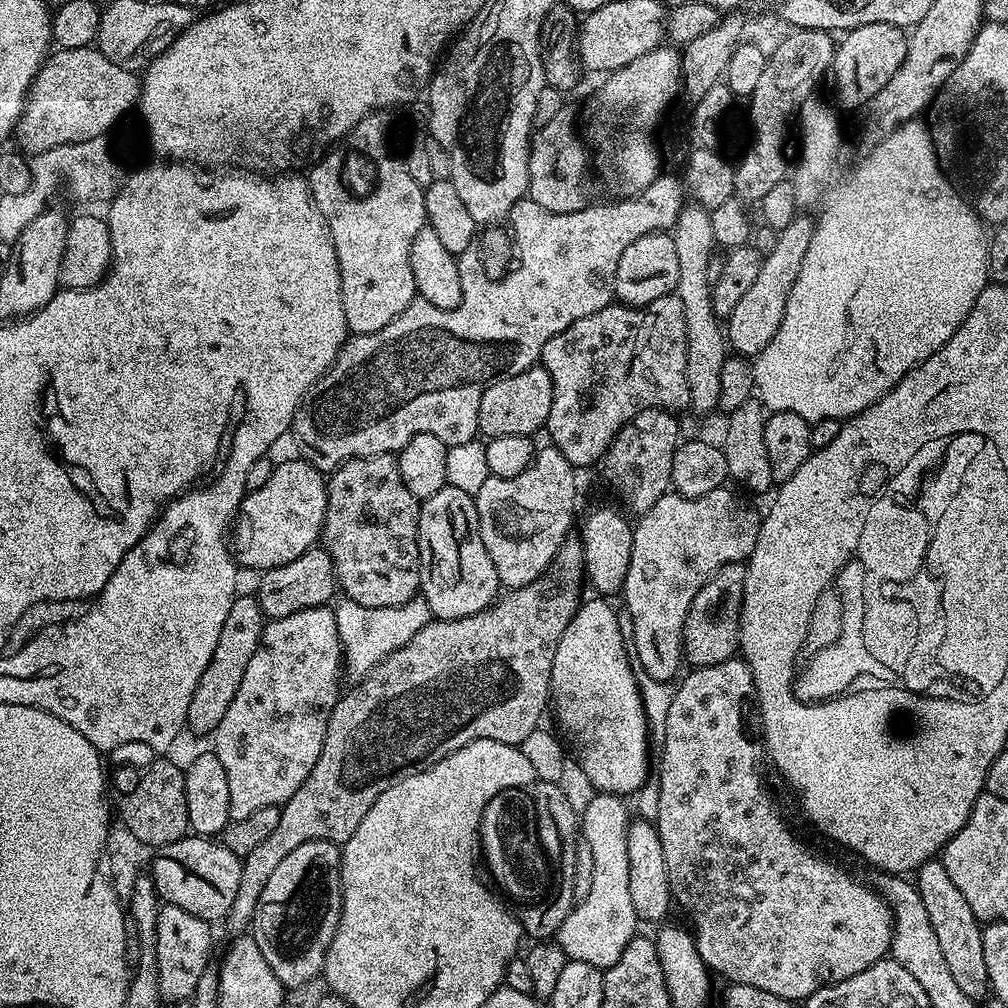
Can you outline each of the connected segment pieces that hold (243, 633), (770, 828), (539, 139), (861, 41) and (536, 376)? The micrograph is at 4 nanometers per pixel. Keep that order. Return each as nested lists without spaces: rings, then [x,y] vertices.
[[[237,595],[230,606],[230,614],[226,614],[222,634],[218,634],[218,646],[214,646],[214,658],[210,658],[210,666],[202,670],[202,678],[198,678],[194,698],[190,698],[187,722],[189,729],[193,728],[196,732],[208,732],[208,734],[215,733],[218,722],[222,722],[226,710],[230,710],[230,702],[234,702],[234,694],[238,694],[238,686],[242,686],[242,674],[246,674],[246,666],[250,658],[254,658],[254,650],[258,650],[265,623],[265,614],[260,609],[260,602],[255,595]]]
[[[733,658],[726,662],[718,662],[714,666],[692,668],[689,673],[684,681],[681,679],[675,685],[676,693],[673,694],[672,701],[668,704],[668,713],[664,716],[664,753],[660,756],[660,793],[656,796],[656,816],[654,815],[656,832],[660,835],[666,858],[666,870],[673,901],[692,919],[691,927],[694,929],[698,954],[704,965],[717,977],[725,976],[726,981],[733,984],[745,984],[766,990],[767,993],[776,994],[778,998],[789,1002],[795,1002],[795,1000],[803,1002],[822,985],[837,984],[854,974],[862,974],[862,970],[874,966],[889,955],[892,946],[892,911],[875,888],[867,883],[864,885],[858,877],[851,876],[846,869],[839,868],[834,861],[811,852],[792,833],[791,826],[784,821],[775,798],[768,793],[768,788],[760,777],[760,767],[763,766],[764,760],[766,764],[766,748],[758,739],[758,732],[753,724],[756,687],[748,663],[743,658]]]
[[[560,108],[544,125],[541,123],[539,127],[532,133],[532,142],[528,145],[528,194],[527,199],[538,202],[538,206],[546,206],[546,210],[554,210],[558,214],[570,214],[571,212],[577,212],[583,208],[589,207],[590,199],[588,200],[588,160],[590,164],[590,152],[584,144],[580,141],[580,136],[576,133],[576,112],[572,108]]]
[[[870,22],[870,26],[858,26],[843,33],[830,69],[830,80],[836,83],[836,92],[841,102],[848,108],[867,105],[874,94],[878,94],[878,90],[882,90],[882,86],[886,86],[886,82],[898,74],[898,66],[902,66],[907,49],[908,36],[905,29],[890,22]]]
[[[533,366],[522,370],[522,374],[501,376],[487,385],[482,394],[482,402],[478,402],[479,435],[484,438],[493,436],[530,436],[535,437],[536,431],[543,429],[548,422],[550,402],[552,401],[552,379],[543,366]]]

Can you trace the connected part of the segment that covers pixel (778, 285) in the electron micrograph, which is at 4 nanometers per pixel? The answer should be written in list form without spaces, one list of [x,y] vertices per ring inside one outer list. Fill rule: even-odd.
[[[797,214],[786,229],[777,233],[774,248],[761,259],[757,280],[726,317],[726,344],[735,355],[754,358],[766,350],[766,346],[770,346],[770,338],[778,334],[778,326],[782,326],[782,314],[786,314],[790,290],[797,281],[798,270],[802,270],[802,258],[806,258],[806,250],[812,241],[812,230],[813,225],[809,221],[807,224],[803,215]]]

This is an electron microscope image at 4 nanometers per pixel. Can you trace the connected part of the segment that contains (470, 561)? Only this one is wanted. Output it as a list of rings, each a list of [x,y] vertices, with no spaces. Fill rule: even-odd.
[[[445,485],[438,493],[421,501],[419,525],[416,527],[419,538],[420,596],[430,607],[433,619],[452,621],[470,617],[491,607],[501,589],[500,579],[486,548],[482,543],[477,520],[477,508],[473,495],[450,485]]]

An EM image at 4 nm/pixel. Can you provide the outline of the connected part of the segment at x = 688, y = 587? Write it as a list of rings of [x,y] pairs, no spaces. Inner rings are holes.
[[[728,486],[715,488],[710,494],[699,496],[698,498],[686,498],[685,496],[677,496],[669,494],[658,498],[658,502],[654,502],[654,506],[650,506],[650,510],[644,516],[639,517],[635,521],[632,530],[632,549],[630,550],[630,570],[626,570],[626,582],[622,589],[622,597],[624,596],[624,604],[628,607],[628,616],[632,619],[632,636],[630,632],[630,640],[636,643],[636,652],[634,648],[634,656],[644,667],[644,672],[652,680],[672,680],[677,679],[676,671],[679,670],[680,664],[684,660],[684,623],[686,622],[686,614],[690,602],[694,602],[694,594],[698,594],[698,590],[709,578],[717,572],[722,566],[727,564],[739,564],[747,561],[748,555],[754,550],[754,542],[758,540],[758,530],[760,529],[761,513],[755,512],[748,504],[743,504],[734,493],[728,489]]]

